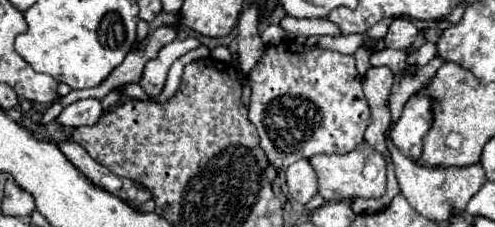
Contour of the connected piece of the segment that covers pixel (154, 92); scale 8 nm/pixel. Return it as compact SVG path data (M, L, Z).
M187 37L187 39L175 39L171 43L167 43L155 59L147 61L145 65L145 71L143 71L143 77L139 81L139 85L145 89L145 93L149 97L157 97L163 87L165 87L165 79L167 79L167 73L169 73L169 67L173 65L175 59L179 59L181 55L185 55L187 51L191 49L197 49L201 45L201 41L197 37Z

